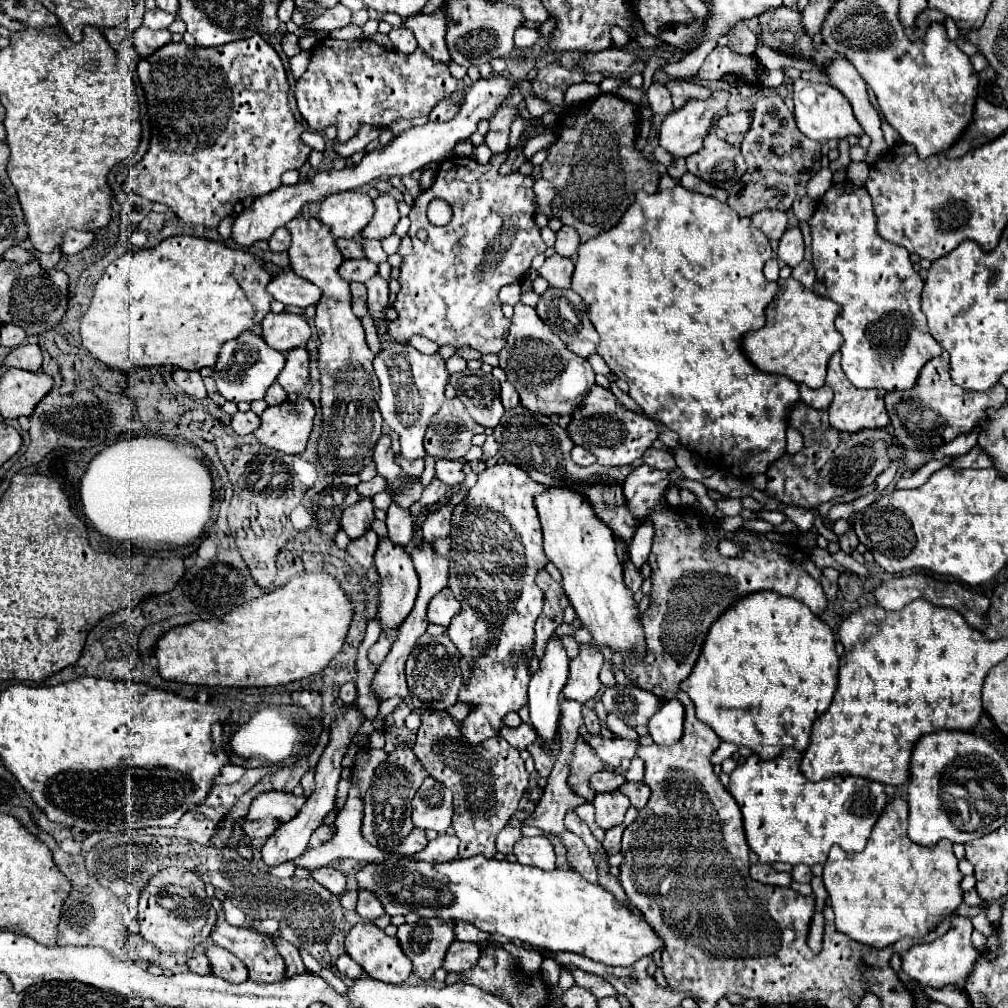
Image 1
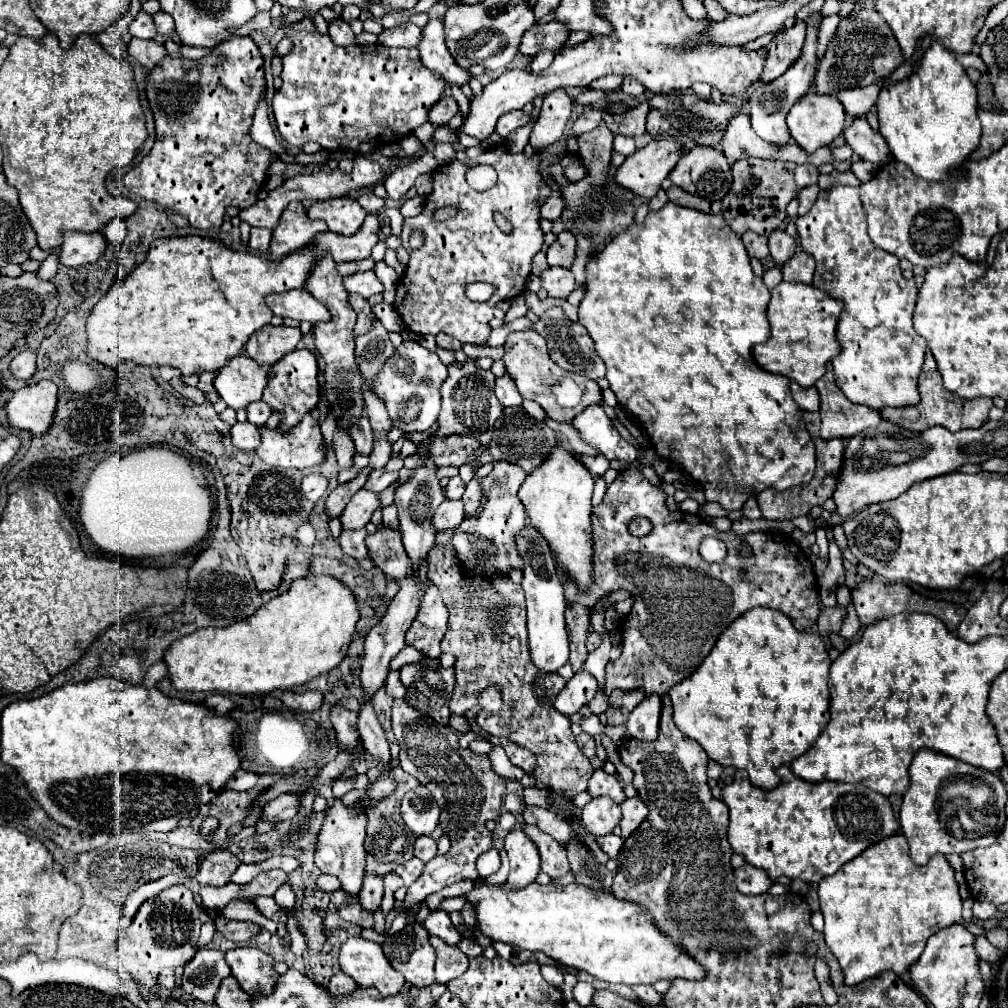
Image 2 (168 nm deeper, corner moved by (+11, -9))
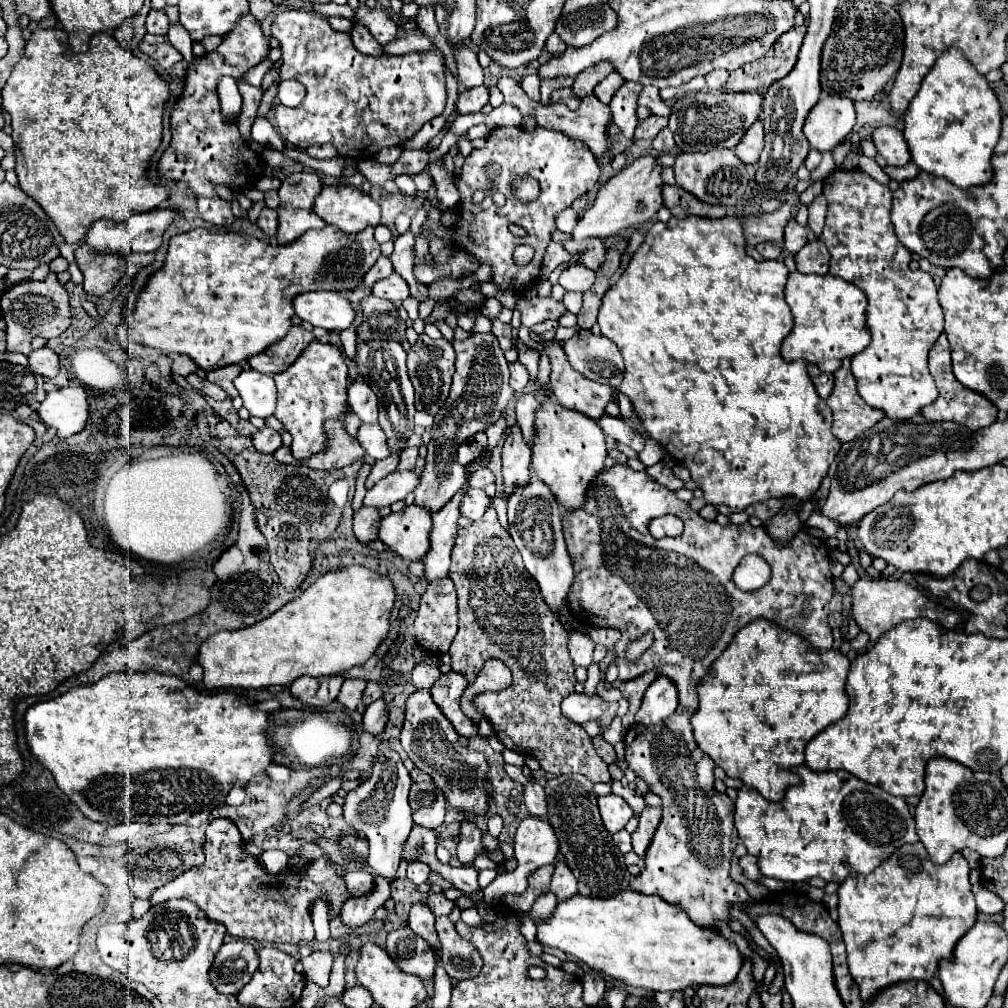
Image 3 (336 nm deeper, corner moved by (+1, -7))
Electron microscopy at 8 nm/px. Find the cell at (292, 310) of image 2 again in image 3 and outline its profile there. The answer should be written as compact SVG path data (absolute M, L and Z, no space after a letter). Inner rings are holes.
M306 292L294 298L296 316L326 330L344 330L354 320L350 302L338 292Z

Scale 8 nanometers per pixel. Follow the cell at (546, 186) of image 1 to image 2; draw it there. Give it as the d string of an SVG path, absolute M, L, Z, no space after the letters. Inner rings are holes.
M554 194L552 198L546 200L546 204L542 206L542 218L548 218L548 220L558 220L564 212L564 200L560 194Z

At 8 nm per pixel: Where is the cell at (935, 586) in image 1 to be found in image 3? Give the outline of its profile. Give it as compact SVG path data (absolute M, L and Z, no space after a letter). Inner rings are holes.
M862 578L862 580L858 580L856 586L852 588L852 616L858 622L858 626L870 634L868 648L874 646L874 642L880 638L880 634L884 634L894 624L898 624L906 618L928 616L928 618L934 618L946 630L956 628L956 624L962 620L962 614L956 610L950 610L950 608L938 610L938 606L932 606L932 602L924 602L924 594L916 586L912 586L900 578L878 578L878 580Z

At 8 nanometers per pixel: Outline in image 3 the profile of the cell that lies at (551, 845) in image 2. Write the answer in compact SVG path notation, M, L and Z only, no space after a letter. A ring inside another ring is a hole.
M558 854L556 860L558 860L558 864L552 874L552 888L550 890L554 890L558 900L562 900L562 898L568 898L570 894L576 894L578 890L576 890L576 878L574 878L572 870L568 868L566 860L562 858L562 854Z

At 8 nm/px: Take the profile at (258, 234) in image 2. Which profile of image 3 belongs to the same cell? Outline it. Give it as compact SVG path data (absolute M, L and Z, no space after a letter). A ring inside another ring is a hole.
M264 208L256 224L258 224L258 228L260 228L268 238L274 238L274 236L276 236L278 218L276 218L276 212L274 212L274 210L266 210L266 208Z

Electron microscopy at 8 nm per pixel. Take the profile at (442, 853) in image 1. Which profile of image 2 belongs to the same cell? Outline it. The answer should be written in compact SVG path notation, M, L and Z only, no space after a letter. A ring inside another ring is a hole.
M412 858L412 860L406 862L404 866L398 866L398 868L396 868L396 874L404 880L406 886L410 886L410 884L422 874L422 868L424 868L424 864L422 864L418 858Z

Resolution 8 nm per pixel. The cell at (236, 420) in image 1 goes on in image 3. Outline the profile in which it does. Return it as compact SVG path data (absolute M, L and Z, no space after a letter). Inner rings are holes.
M262 428L262 430L258 430L256 434L254 434L254 448L258 450L258 452L262 452L262 454L272 454L274 450L278 450L278 446L282 444L282 438L280 438L280 434L276 432L276 430L272 430L272 428Z

